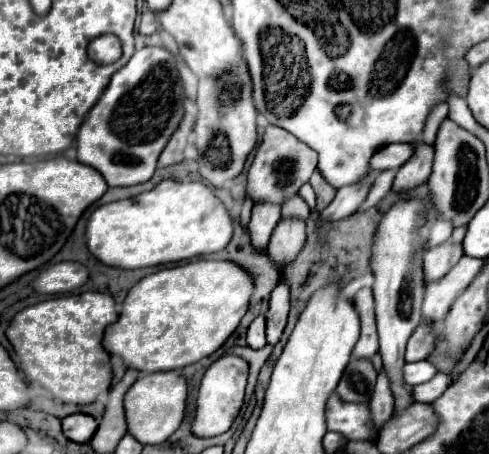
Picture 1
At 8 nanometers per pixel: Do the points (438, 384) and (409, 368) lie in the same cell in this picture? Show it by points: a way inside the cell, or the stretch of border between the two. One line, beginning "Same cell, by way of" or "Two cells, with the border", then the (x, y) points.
Two cells, with the border (413, 388), (422, 383), (427, 383), (437, 372)

